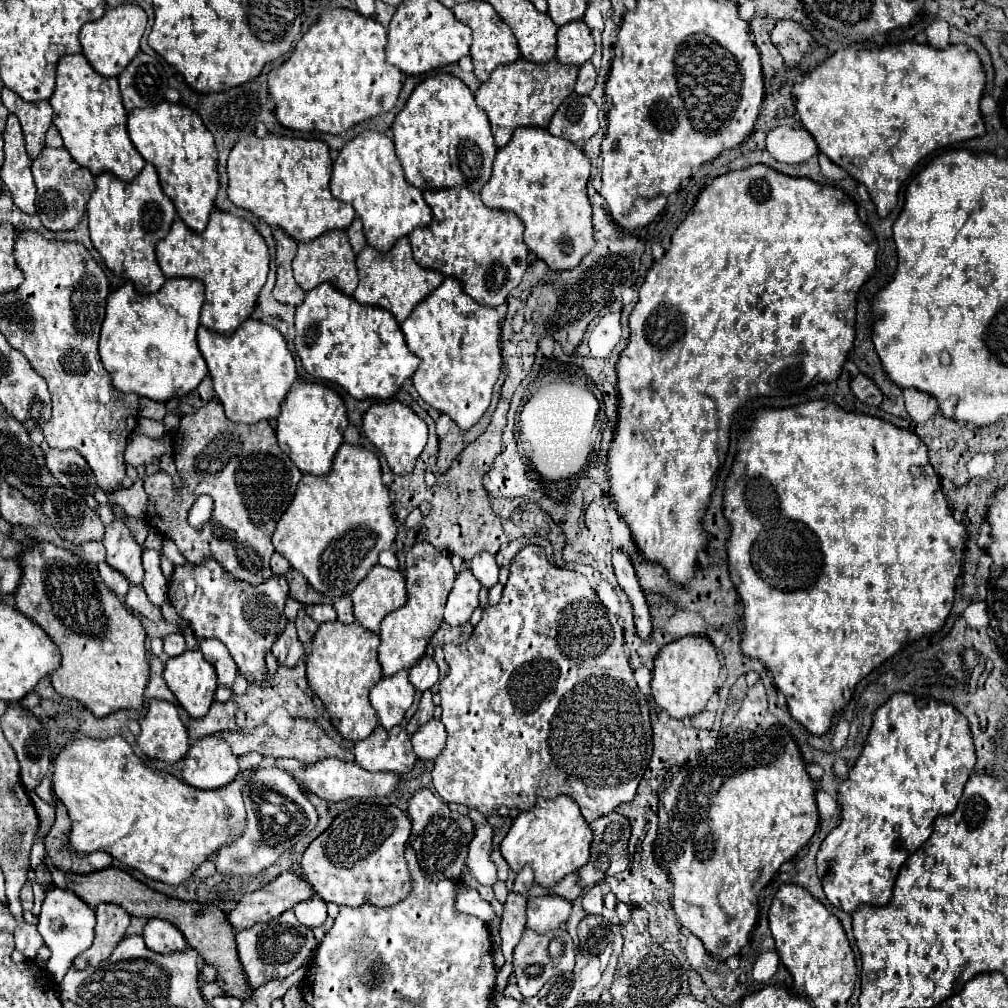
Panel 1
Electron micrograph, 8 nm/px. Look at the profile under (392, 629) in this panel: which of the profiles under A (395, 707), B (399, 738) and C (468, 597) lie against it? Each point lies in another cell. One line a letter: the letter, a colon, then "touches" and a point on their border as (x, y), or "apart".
A: touches (395, 672)
B: apart
C: touches (447, 597)

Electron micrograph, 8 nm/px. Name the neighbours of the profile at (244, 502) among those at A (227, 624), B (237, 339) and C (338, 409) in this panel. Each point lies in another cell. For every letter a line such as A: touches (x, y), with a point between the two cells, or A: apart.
A: touches (229, 572)
B: touches (236, 421)
C: touches (283, 450)

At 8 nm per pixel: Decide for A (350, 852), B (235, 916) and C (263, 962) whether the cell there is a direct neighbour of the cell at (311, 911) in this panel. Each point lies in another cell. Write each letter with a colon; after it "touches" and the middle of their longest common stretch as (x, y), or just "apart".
A: touches (322, 899)
B: touches (303, 901)
C: touches (299, 920)

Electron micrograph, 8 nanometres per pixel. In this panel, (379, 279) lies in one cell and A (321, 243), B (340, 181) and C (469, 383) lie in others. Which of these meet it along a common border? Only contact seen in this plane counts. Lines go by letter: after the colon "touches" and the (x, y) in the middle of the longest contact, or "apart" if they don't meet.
A: touches (357, 275)
B: touches (391, 246)
C: touches (422, 299)

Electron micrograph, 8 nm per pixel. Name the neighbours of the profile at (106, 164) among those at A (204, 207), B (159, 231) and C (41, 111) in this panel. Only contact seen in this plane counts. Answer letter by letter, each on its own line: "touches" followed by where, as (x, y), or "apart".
A: touches (131, 140)
B: touches (120, 177)
C: touches (52, 111)

